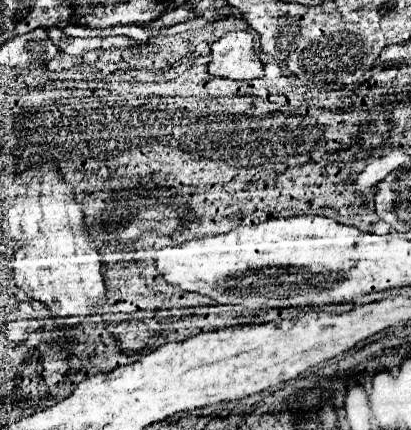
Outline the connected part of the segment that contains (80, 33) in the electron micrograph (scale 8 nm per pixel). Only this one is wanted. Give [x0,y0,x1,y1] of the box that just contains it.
[63,25,99,37]

